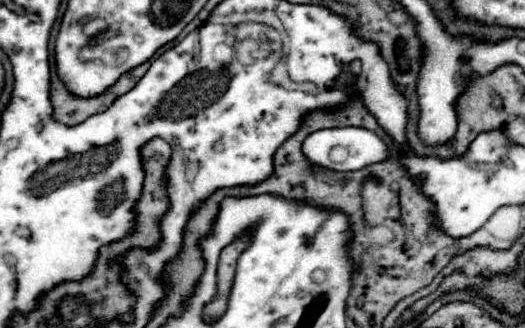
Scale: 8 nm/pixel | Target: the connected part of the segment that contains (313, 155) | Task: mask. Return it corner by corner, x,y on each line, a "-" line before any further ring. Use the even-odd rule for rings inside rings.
337,128
323,130
323,134
325,136
321,136
321,146
311,144
307,138
302,148
303,154
307,154
313,164
323,164
325,168
347,172
375,162
385,162
389,158
387,144
375,132
369,132
365,128
-
335,146
343,146
343,162
335,162
331,158

